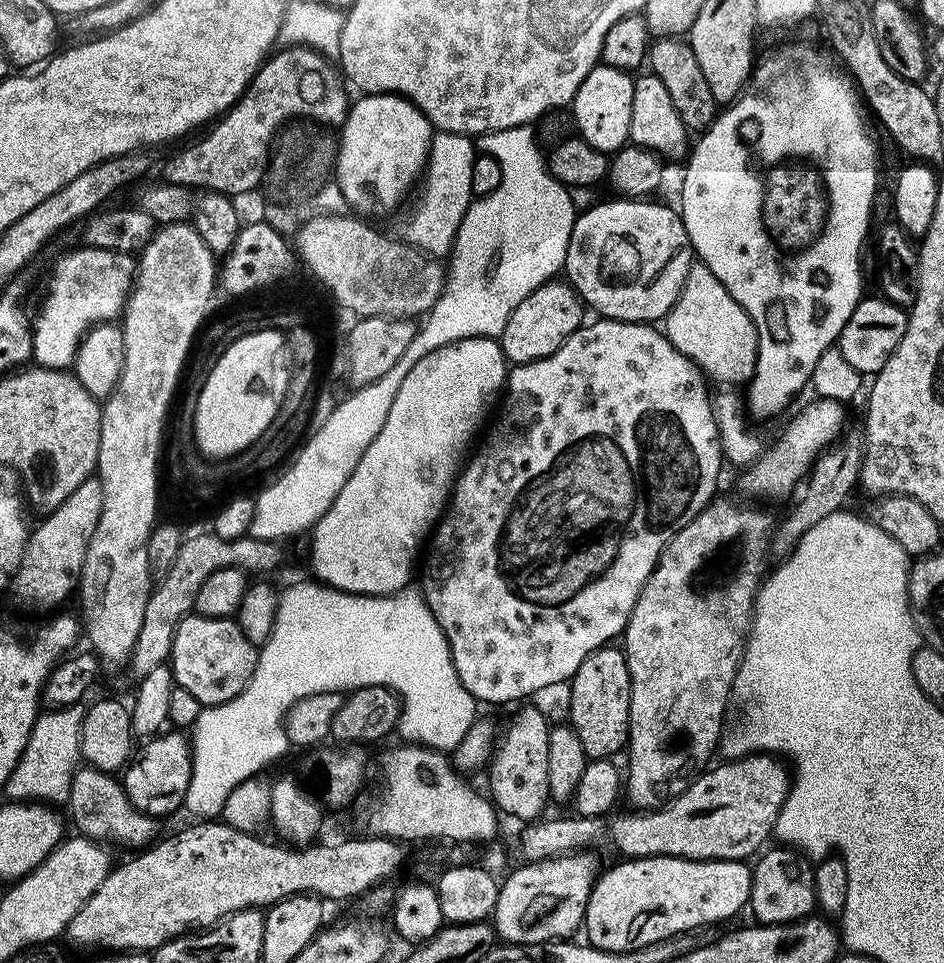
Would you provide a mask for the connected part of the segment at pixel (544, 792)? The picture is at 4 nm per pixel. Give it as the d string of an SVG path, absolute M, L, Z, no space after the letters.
M524 708L509 722L508 729L499 733L498 743L486 768L487 791L492 803L504 816L513 816L523 822L536 822L545 815L544 807L550 804L550 777L546 775L550 758L549 727L550 721L538 709Z

